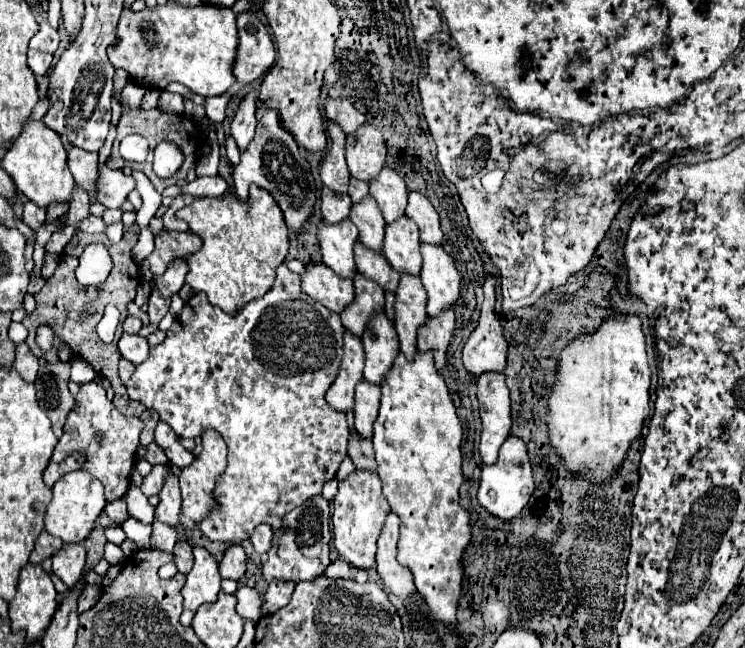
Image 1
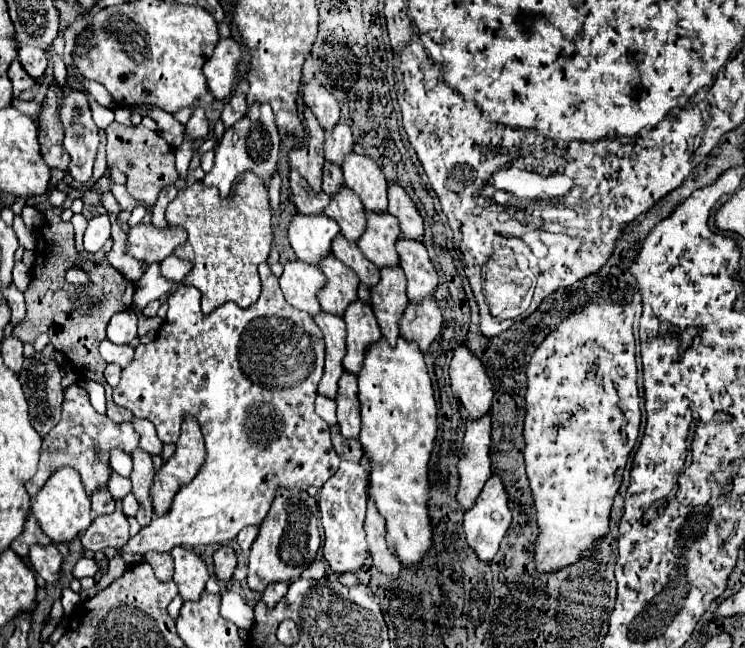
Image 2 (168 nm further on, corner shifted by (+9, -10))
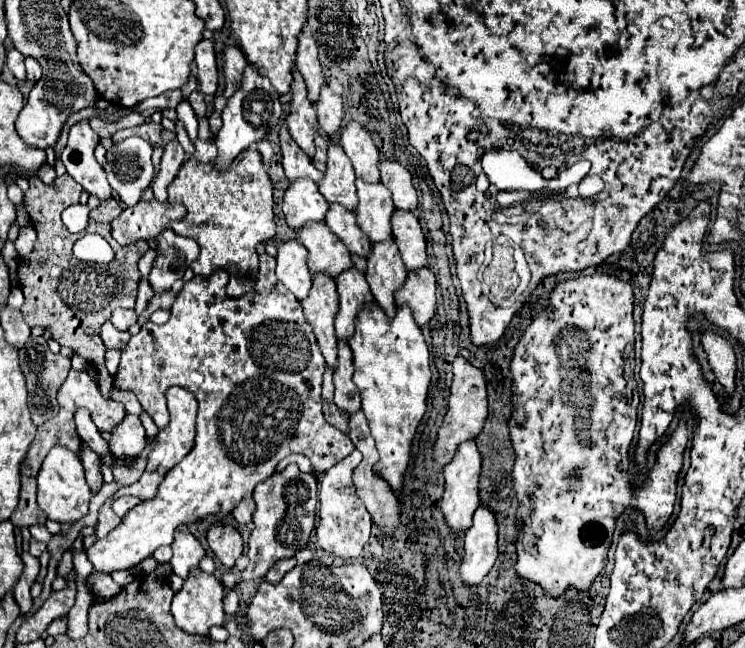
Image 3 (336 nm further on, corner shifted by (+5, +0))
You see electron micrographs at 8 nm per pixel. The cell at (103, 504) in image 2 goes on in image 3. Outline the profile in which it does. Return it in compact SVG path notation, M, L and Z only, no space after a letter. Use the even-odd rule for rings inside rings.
M83 443L83 455L81 455L83 467L85 467L85 477L89 487L93 489L93 493L97 493L103 485L103 475L101 475L101 461L97 453L91 453L91 449L87 449L87 445Z

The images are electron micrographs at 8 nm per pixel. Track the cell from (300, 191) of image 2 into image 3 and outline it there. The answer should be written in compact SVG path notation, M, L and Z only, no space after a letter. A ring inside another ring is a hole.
M287 125L281 127L281 153L283 153L283 169L289 181L295 179L311 179L313 183L319 183L323 179L323 173L313 167L311 159L295 145L291 135L287 133Z

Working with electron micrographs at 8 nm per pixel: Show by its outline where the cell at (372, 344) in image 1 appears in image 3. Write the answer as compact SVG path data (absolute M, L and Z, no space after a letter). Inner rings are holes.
M355 267L347 273L341 273L335 283L339 293L339 315L335 317L335 331L337 339L349 341L355 333L357 313L365 309L365 305L373 303L373 295L365 275L359 273Z

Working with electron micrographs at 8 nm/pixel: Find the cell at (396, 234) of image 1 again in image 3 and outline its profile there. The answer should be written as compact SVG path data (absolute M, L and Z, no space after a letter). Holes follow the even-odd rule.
M357 181L357 197L359 205L355 209L355 217L369 241L379 243L393 239L391 215L395 213L395 205L391 193L381 183Z

